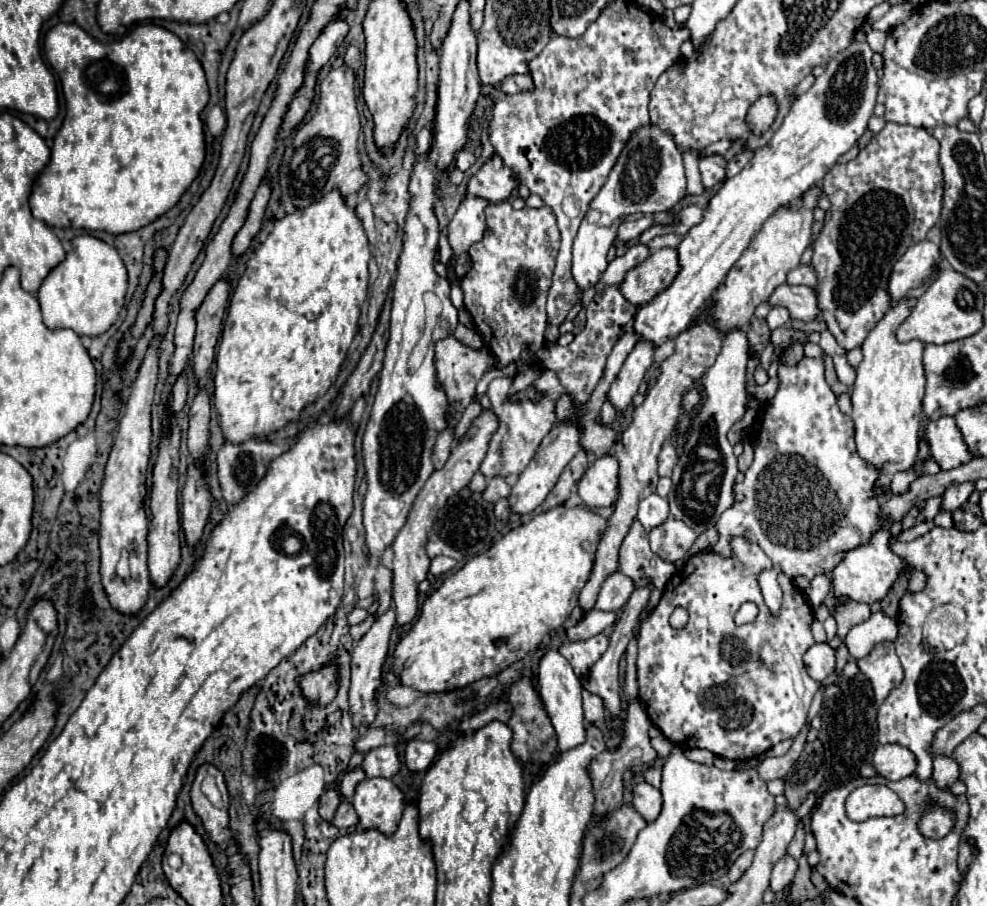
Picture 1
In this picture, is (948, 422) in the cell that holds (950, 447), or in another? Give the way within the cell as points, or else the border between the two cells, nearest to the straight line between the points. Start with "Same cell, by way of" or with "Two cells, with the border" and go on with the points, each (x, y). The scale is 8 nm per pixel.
Same cell, by way of (949, 446)

